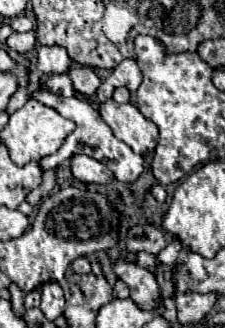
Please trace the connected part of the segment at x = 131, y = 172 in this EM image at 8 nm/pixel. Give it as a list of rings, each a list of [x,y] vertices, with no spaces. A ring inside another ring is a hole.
[[[40,85],[36,91],[32,91],[30,97],[36,99],[38,103],[44,103],[44,105],[56,109],[62,117],[68,117],[70,121],[76,123],[76,129],[66,137],[66,141],[64,141],[64,145],[58,149],[58,153],[56,153],[56,155],[50,155],[50,157],[44,157],[42,161],[38,161],[38,167],[40,167],[40,169],[44,169],[44,171],[46,171],[46,169],[54,169],[56,165],[68,161],[72,155],[82,153],[82,155],[88,155],[88,157],[98,159],[100,163],[104,163],[104,165],[114,173],[114,177],[116,177],[118,181],[122,181],[122,183],[132,183],[132,181],[136,181],[136,179],[140,177],[140,173],[144,171],[144,167],[142,167],[142,165],[144,165],[142,157],[136,155],[124,141],[120,141],[120,139],[114,137],[114,133],[110,131],[110,127],[108,127],[108,125],[104,123],[104,119],[100,117],[98,109],[92,107],[86,99],[80,99],[80,97],[70,97],[70,99],[66,99],[66,97],[62,97],[62,95],[56,95],[56,93],[48,91],[48,89],[42,87],[42,85]]]

